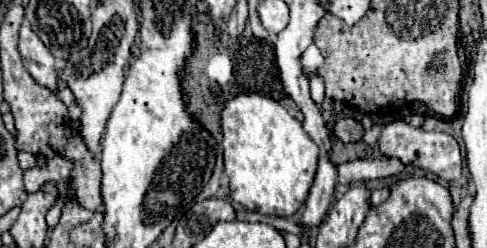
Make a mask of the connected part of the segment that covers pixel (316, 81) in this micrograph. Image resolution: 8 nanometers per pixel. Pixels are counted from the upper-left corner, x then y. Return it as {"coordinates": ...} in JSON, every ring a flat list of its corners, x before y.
{"coordinates":[[319,74,311,76,311,78,309,78,309,86,311,86,311,98,313,98,317,104,321,104,323,98,325,98,325,84,323,84,323,78,321,78]]}

